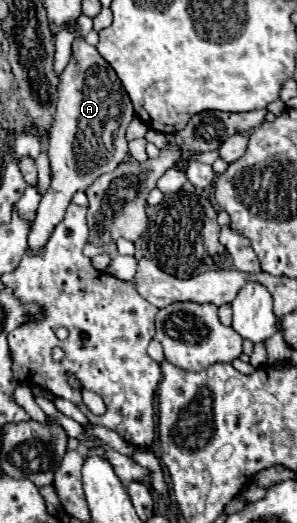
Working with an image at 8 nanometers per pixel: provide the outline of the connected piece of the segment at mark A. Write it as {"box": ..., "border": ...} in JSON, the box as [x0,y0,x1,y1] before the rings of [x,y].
{"box":[28,40,136,254],"border":[[[84,40],[72,44],[72,58],[64,68],[58,84],[56,114],[50,126],[48,158],[52,166],[52,184],[46,196],[40,200],[38,214],[30,224],[28,232],[28,254],[42,254],[54,226],[62,222],[66,208],[74,192],[88,188],[102,174],[116,170],[116,166],[126,158],[126,126],[136,118],[132,102],[122,88],[116,72],[104,62],[98,50]]]}

